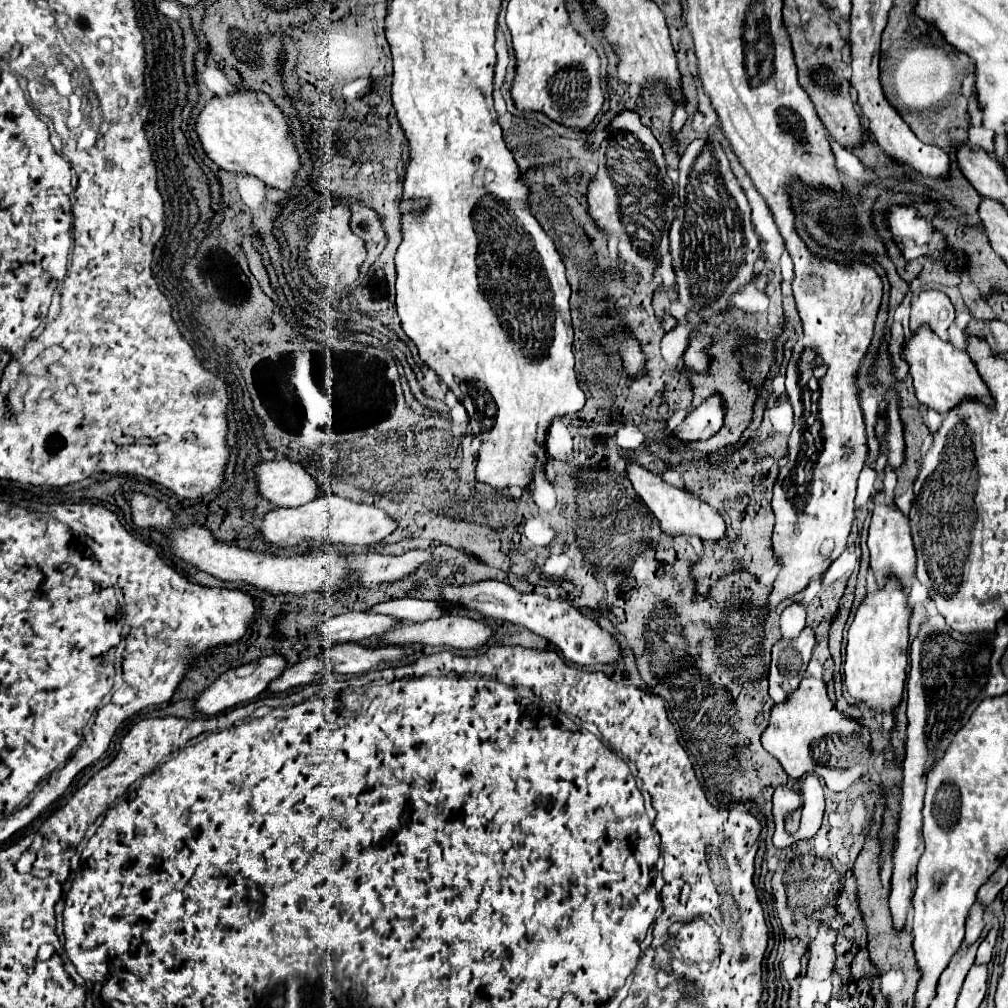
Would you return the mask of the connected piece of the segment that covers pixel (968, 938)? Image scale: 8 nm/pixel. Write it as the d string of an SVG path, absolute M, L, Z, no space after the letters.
M976 901L968 913L968 919L966 919L966 935L964 935L964 941L962 941L962 947L960 947L960 953L964 953L964 949L968 949L970 945L974 945L978 941L978 937L982 935L982 911L984 907Z

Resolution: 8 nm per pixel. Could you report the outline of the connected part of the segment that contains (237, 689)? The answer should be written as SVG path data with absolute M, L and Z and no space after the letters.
M272 655L272 657L260 657L248 665L240 665L236 669L228 669L226 673L222 673L210 687L206 687L196 699L194 699L194 711L196 713L202 713L202 715L216 715L216 713L222 713L234 705L240 705L240 703L248 703L252 699L256 699L266 687L268 687L268 681L276 679L282 671L286 669L286 661L278 655Z

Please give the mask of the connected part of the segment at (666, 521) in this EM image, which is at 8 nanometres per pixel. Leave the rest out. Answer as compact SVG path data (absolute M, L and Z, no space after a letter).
M630 465L628 467L628 479L632 481L636 493L642 497L642 501L648 505L648 509L654 513L654 517L660 521L660 529L666 535L692 535L698 537L702 541L720 541L726 537L726 525L724 519L704 501L692 497L688 491L676 489L672 485L668 485L662 477L650 473L648 469L640 467L640 465Z

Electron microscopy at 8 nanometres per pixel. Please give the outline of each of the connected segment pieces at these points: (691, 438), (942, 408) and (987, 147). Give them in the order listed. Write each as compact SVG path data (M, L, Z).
M710 395L698 407L686 413L682 423L672 429L672 437L682 443L696 443L714 437L724 425L724 399L722 395Z
M920 327L914 335L908 337L904 347L904 359L910 365L910 375L914 379L918 401L938 411L940 415L950 413L964 401L978 401L988 409L994 405L994 399L990 397L988 385L980 377L976 363L966 353L958 351L952 343L940 341L940 337L936 337L928 327Z
M974 117L974 119L972 119L972 127L970 127L970 143L980 145L984 151L988 151L990 155L994 155L994 145L992 145L992 141L994 141L994 133L992 133L992 131L986 131L986 129L980 125L978 117Z

